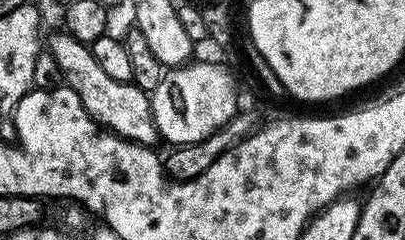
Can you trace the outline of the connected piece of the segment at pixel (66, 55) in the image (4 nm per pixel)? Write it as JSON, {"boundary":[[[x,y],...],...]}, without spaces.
{"boundary":[[[67,33],[61,35],[48,36],[47,51],[53,55],[58,62],[59,69],[62,71],[64,86],[71,88],[75,93],[79,93],[79,101],[87,109],[87,113],[94,119],[102,129],[117,135],[120,139],[129,139],[133,143],[142,143],[145,147],[156,148],[159,143],[159,132],[157,123],[153,119],[151,110],[150,92],[139,89],[134,83],[120,83],[114,81],[103,68],[100,67],[99,61],[95,61],[92,50],[86,44],[79,42],[75,37]]]}

